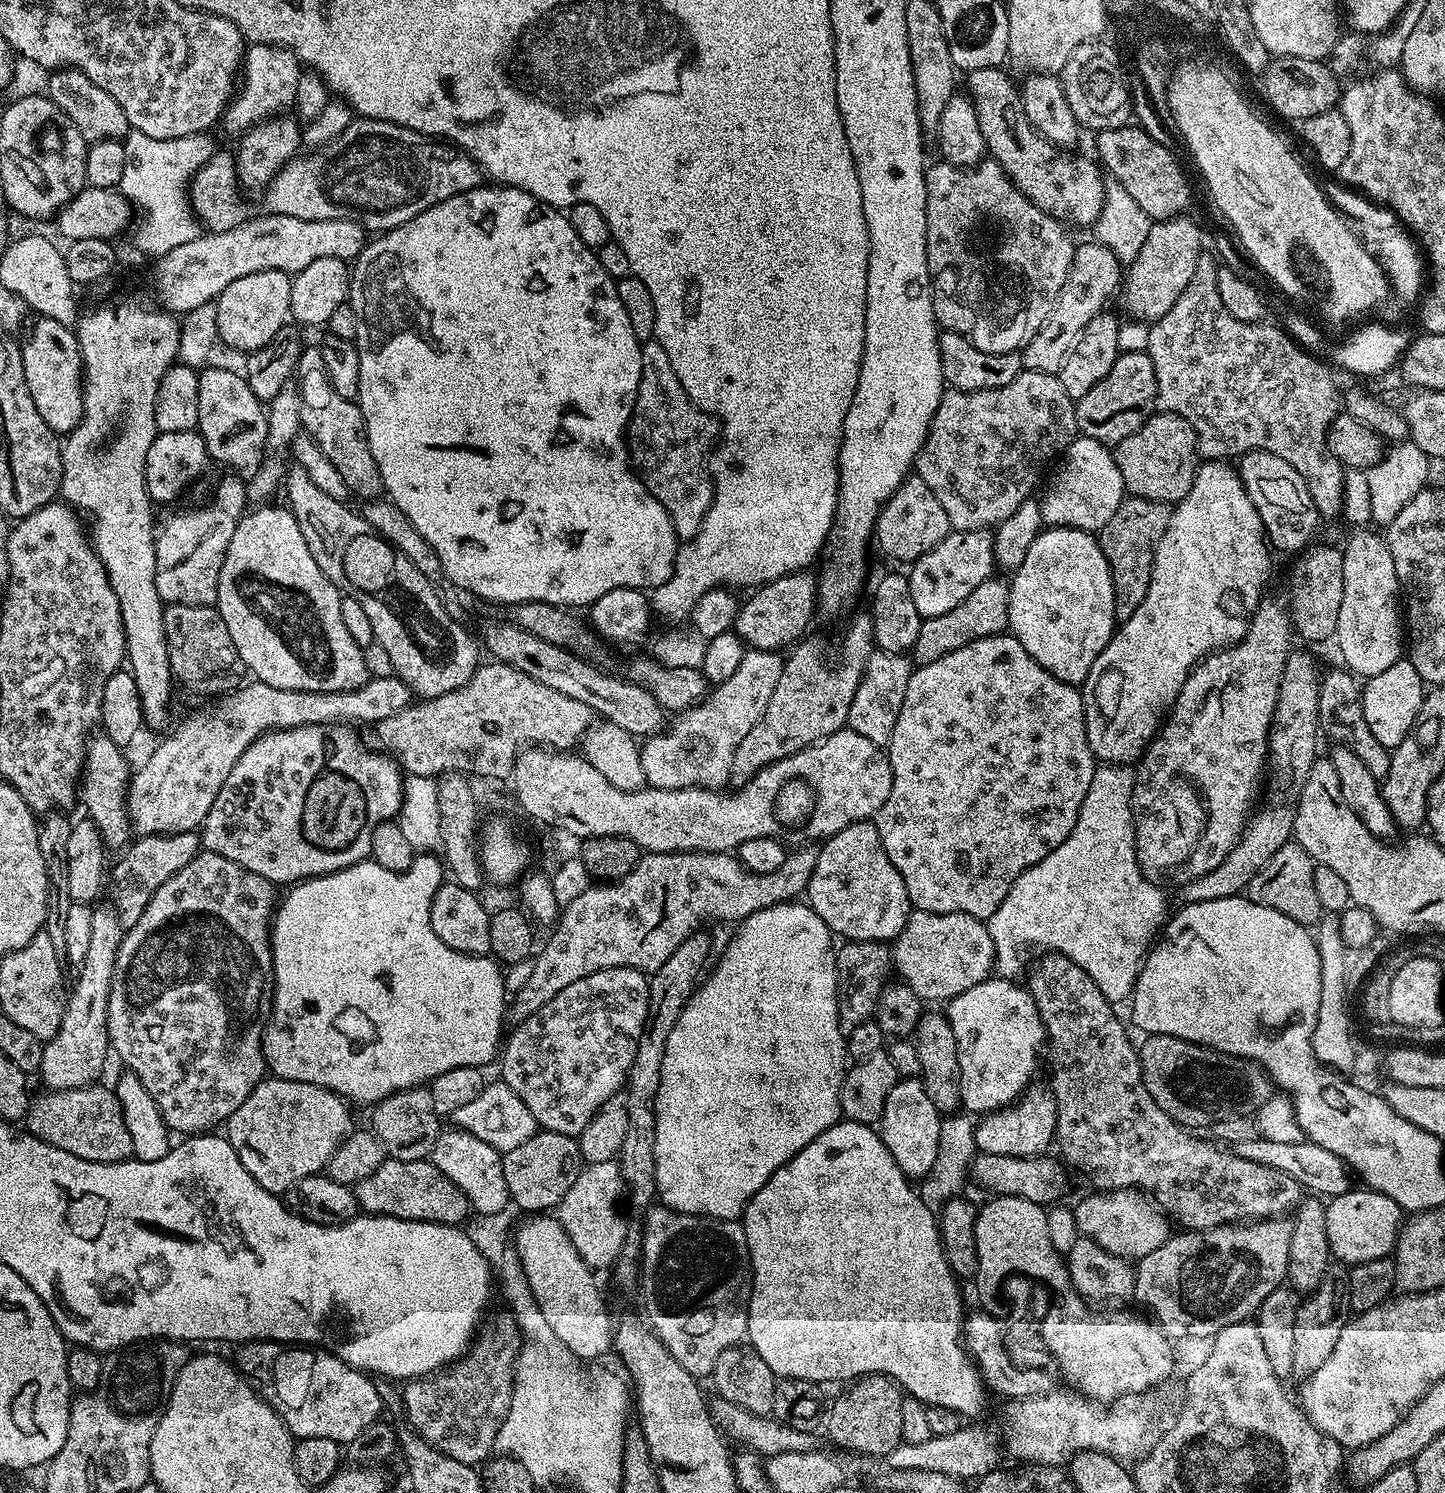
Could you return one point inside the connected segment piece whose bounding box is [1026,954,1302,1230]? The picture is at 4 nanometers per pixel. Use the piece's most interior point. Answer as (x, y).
(1112, 1127)

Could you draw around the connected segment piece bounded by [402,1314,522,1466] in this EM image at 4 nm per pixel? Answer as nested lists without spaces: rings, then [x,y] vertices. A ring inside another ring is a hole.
[[[505,1314],[490,1320],[456,1363],[430,1376],[407,1381],[402,1388],[403,1415],[412,1423],[411,1431],[442,1454],[473,1466],[483,1465],[493,1455],[498,1430],[510,1410],[512,1380],[522,1343],[515,1316]]]

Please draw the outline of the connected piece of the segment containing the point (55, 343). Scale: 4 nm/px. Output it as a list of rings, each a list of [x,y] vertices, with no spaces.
[[[44,316],[36,322],[28,337],[23,337],[20,350],[22,370],[26,370],[26,386],[46,426],[58,434],[67,434],[84,415],[84,363],[80,357],[80,343],[75,331],[62,326],[61,322]]]

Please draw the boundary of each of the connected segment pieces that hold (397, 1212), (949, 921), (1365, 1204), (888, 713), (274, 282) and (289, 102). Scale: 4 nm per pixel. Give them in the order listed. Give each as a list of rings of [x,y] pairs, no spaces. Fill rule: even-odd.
[[[385,1158],[382,1166],[354,1185],[357,1205],[373,1216],[393,1216],[403,1220],[425,1220],[431,1224],[460,1226],[470,1216],[470,1205],[466,1194],[442,1174],[431,1159],[394,1160]]]
[[[913,911],[891,949],[899,979],[923,1002],[947,1002],[989,979],[994,972],[994,949],[988,925],[965,912]]]
[[[1363,1186],[1349,1190],[1327,1201],[1326,1238],[1328,1251],[1347,1266],[1365,1264],[1374,1258],[1392,1256],[1402,1227],[1402,1209],[1385,1192],[1374,1192]]]
[[[873,649],[867,660],[867,670],[854,694],[847,725],[864,738],[886,746],[893,736],[894,725],[905,701],[906,688],[914,671],[911,659],[905,653]]]
[[[259,272],[246,274],[238,282],[230,282],[226,290],[217,296],[216,321],[218,322],[218,340],[228,348],[237,348],[243,354],[257,352],[266,346],[288,323],[290,310],[290,286],[292,276],[286,272]]]
[[[249,43],[244,53],[242,65],[242,79],[238,84],[238,91],[228,103],[228,109],[222,117],[222,128],[225,128],[234,138],[240,138],[245,132],[249,132],[256,124],[268,121],[273,117],[279,117],[285,110],[291,109],[296,102],[298,94],[298,78],[302,71],[302,65],[296,56],[288,48],[280,48],[277,44]]]

